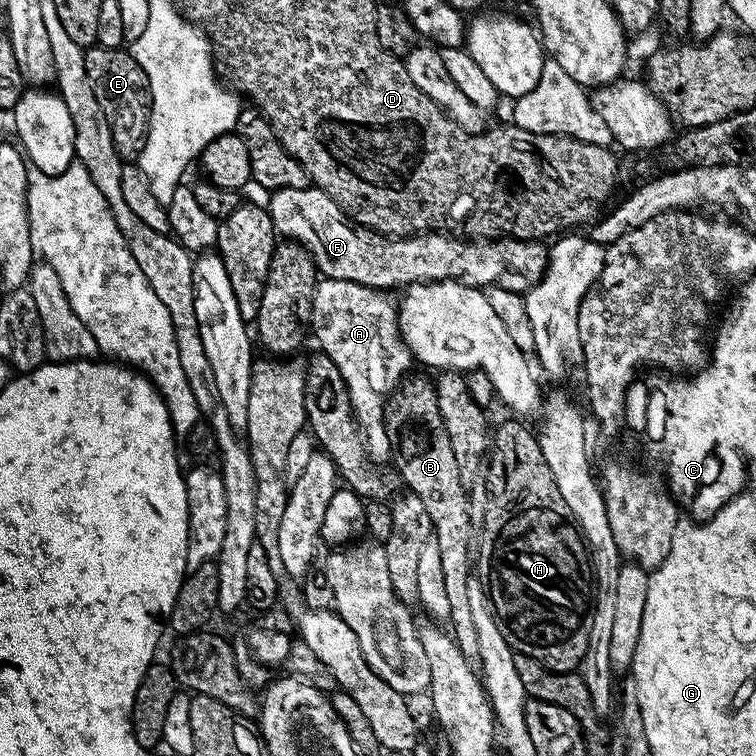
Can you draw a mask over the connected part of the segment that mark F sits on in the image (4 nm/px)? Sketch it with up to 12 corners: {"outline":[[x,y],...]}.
{"outline":[[322,189],[266,204],[317,273],[368,290],[456,280],[529,292],[535,240],[355,228]]}

